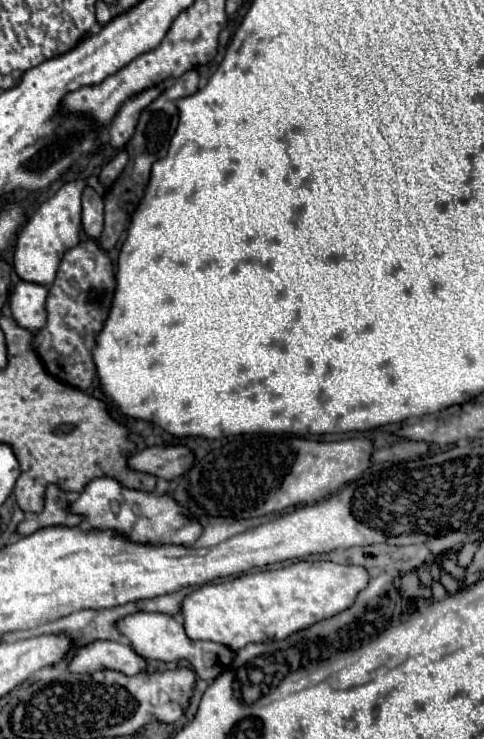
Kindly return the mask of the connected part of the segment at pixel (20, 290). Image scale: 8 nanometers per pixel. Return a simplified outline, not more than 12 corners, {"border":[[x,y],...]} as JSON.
{"border":[[19,281],[9,309],[19,327],[39,331],[47,321],[47,289]]}

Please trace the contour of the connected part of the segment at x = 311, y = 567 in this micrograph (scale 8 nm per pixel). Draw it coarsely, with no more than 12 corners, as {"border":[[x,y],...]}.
{"border":[[297,561],[181,601],[189,639],[237,651],[353,605],[357,565]]}

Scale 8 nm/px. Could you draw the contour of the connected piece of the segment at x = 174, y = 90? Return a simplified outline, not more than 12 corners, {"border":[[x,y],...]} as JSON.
{"border":[[195,69],[143,109],[125,145],[127,167],[105,195],[103,249],[127,229],[167,155],[179,121],[175,99],[193,95]]}

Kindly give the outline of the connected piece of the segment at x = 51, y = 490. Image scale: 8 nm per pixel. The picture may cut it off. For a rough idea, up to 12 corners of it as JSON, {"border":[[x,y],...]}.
{"border":[[57,485],[45,489],[45,509],[17,525],[19,535],[41,527],[77,527],[83,519],[67,511]]}

